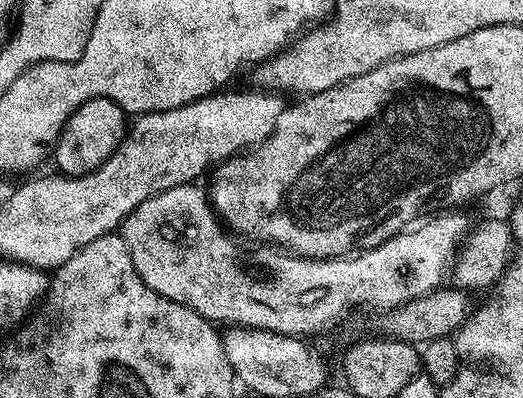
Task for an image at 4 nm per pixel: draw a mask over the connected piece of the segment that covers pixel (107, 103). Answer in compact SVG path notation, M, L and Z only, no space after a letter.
M111 98L89 99L69 115L55 141L53 157L55 153L55 161L59 164L58 172L69 177L92 173L111 158L113 151L117 151L117 147L127 136L128 128L128 114L117 103L113 103Z

